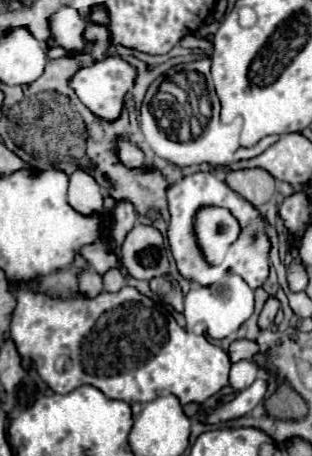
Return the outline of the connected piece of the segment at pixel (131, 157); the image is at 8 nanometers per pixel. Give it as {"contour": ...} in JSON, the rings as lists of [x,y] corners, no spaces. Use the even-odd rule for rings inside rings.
{"contour":[[[117,139],[117,153],[119,153],[121,161],[125,161],[125,165],[129,165],[129,167],[147,165],[143,151],[137,145],[133,145],[129,139]]]}

